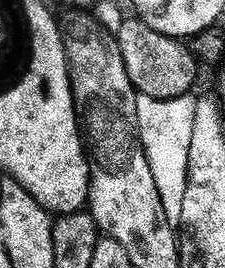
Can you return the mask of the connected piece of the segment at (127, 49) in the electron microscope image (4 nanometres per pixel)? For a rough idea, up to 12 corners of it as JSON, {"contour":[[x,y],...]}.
{"contour":[[136,16],[114,35],[141,96],[189,95],[200,65]]}

